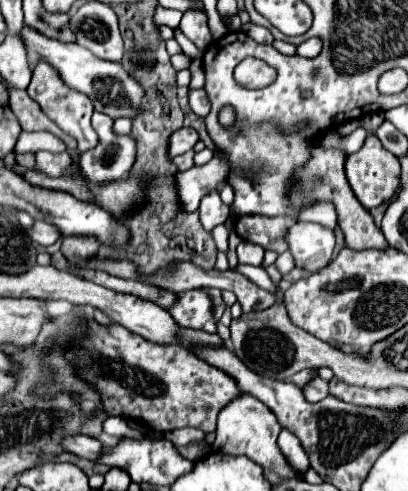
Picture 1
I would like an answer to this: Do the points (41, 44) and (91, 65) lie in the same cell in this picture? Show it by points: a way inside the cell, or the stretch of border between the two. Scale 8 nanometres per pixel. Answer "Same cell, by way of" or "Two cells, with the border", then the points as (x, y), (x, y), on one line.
Same cell, by way of (66, 52)

